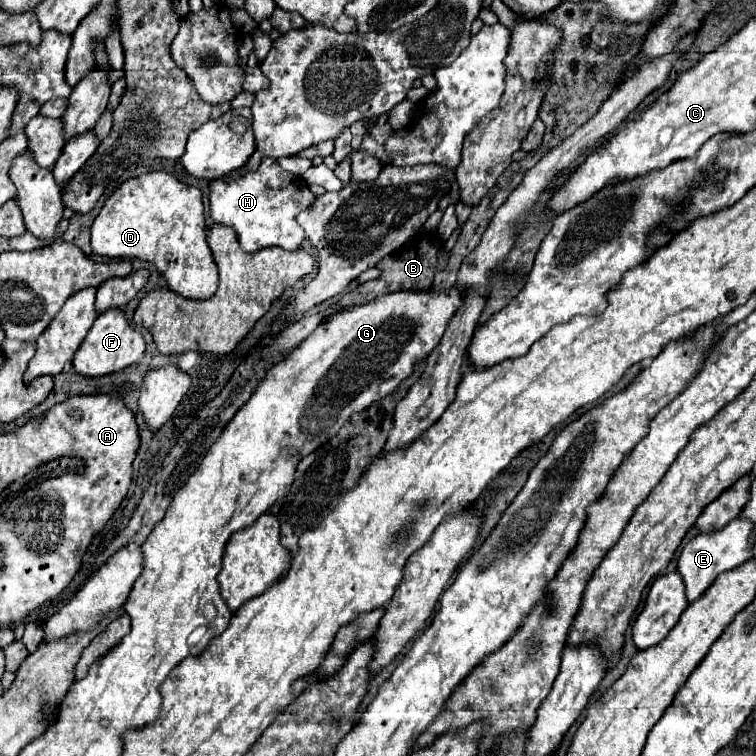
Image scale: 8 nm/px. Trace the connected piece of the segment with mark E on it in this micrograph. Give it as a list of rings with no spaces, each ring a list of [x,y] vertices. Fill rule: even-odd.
[[[736,517],[724,529],[714,531],[714,533],[700,533],[688,545],[684,545],[684,549],[680,553],[680,569],[678,571],[680,571],[680,577],[684,579],[684,585],[686,585],[688,603],[692,603],[700,595],[704,595],[704,591],[714,583],[714,579],[720,573],[730,571],[730,569],[746,563],[748,559],[752,559],[752,545],[748,541],[750,533],[752,533],[752,521]]]

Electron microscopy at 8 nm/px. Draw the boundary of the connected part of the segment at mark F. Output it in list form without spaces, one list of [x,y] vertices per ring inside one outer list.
[[[122,309],[104,311],[104,315],[98,315],[98,319],[94,321],[86,339],[74,353],[74,369],[86,377],[100,377],[100,375],[120,371],[124,367],[140,361],[140,357],[144,355],[144,345],[146,343],[144,343],[142,333],[132,329],[132,325],[126,321]]]

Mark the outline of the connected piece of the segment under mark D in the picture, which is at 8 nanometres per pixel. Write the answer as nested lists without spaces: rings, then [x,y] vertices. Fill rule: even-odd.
[[[152,171],[132,177],[106,199],[104,207],[92,223],[92,251],[96,255],[112,259],[144,259],[154,263],[166,277],[168,287],[188,299],[208,299],[218,289],[218,267],[206,243],[202,191],[198,187],[180,183],[174,175],[164,171]]]

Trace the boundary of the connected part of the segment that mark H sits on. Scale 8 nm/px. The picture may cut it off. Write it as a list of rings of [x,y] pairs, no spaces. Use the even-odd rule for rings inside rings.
[[[264,159],[256,171],[240,169],[228,173],[226,177],[210,181],[210,215],[216,223],[230,225],[238,233],[240,247],[254,253],[264,247],[282,247],[296,251],[306,239],[304,231],[296,223],[296,215],[314,201],[308,185],[284,171],[274,159]]]

